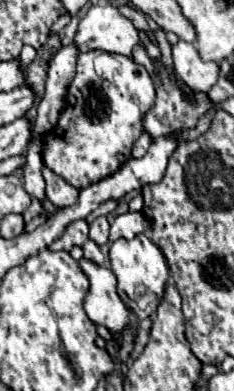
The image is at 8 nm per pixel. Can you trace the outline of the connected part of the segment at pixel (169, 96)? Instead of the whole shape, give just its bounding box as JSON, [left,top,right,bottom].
[143,66,211,138]

